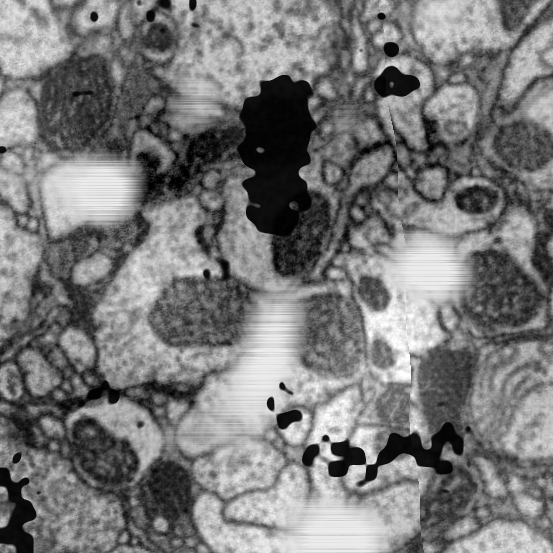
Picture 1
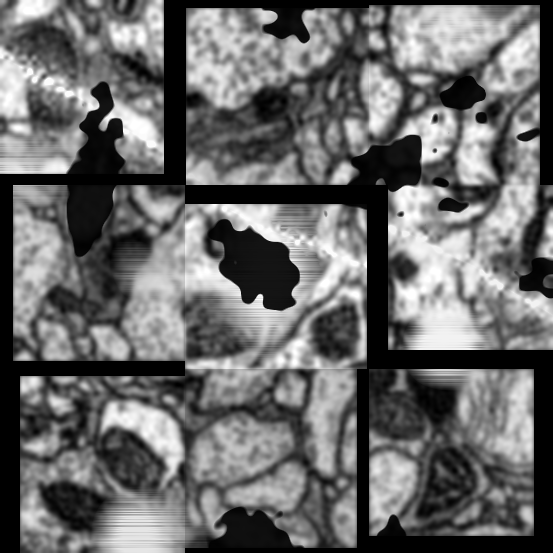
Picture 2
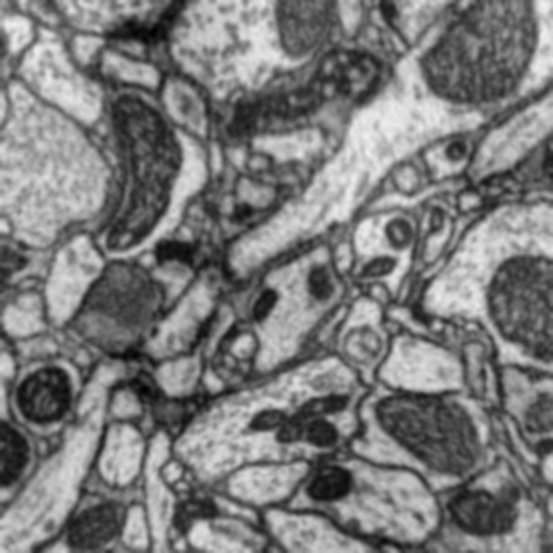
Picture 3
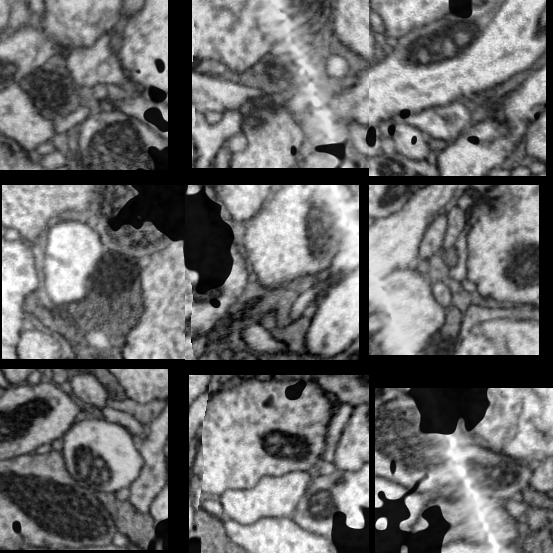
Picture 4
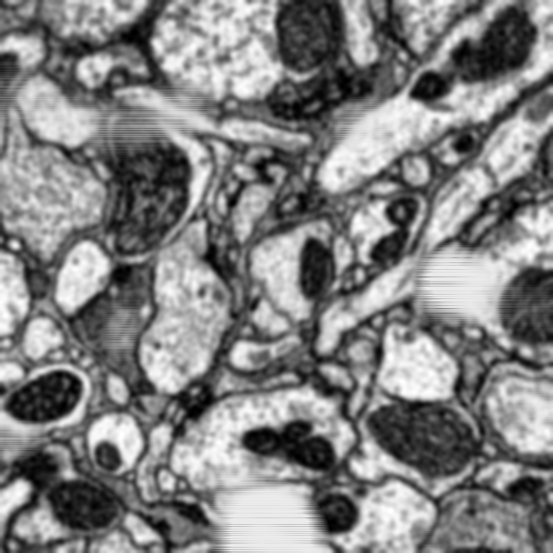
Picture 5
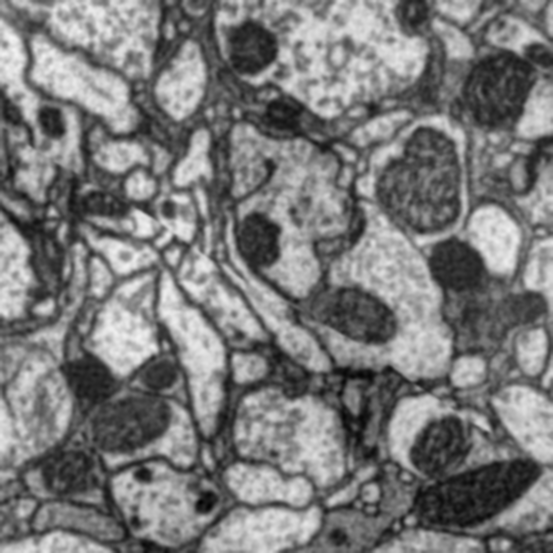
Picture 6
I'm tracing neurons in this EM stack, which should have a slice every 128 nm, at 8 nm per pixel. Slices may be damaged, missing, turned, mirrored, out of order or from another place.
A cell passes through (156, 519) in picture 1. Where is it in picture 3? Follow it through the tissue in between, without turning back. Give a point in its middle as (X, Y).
(172, 470)

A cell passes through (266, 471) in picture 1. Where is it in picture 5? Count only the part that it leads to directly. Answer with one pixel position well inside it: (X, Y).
(226, 442)

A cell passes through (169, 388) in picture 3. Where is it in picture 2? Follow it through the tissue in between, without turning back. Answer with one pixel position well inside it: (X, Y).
(185, 330)

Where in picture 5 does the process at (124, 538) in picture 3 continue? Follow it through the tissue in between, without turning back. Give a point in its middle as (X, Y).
(143, 533)

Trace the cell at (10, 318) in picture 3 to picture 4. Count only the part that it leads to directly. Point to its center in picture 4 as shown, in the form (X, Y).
(37, 351)

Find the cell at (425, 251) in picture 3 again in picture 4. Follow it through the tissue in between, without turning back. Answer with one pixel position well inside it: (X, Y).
(433, 239)

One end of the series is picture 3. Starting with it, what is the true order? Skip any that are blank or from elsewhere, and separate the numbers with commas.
3, 5, 4, 6, 2, 1

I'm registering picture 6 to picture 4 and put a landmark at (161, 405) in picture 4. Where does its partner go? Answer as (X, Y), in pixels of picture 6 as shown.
(360, 381)

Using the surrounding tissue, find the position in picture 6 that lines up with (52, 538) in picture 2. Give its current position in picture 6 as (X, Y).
(516, 518)

